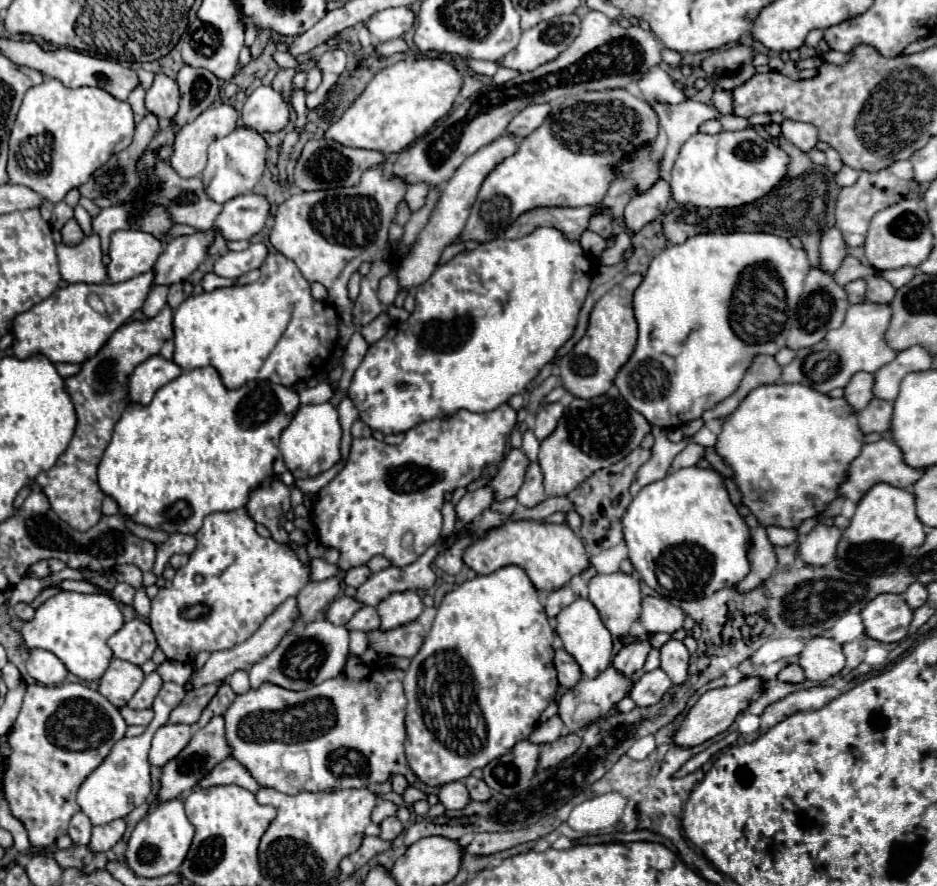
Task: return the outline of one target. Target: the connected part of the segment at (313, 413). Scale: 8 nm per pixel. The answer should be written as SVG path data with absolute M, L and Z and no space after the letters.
M302 404L294 412L290 424L282 430L278 448L284 456L286 468L294 474L294 478L312 478L330 470L340 460L340 438L342 428L334 404Z

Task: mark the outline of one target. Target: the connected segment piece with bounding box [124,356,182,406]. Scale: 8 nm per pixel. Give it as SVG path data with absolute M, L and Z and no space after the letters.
M162 356L148 358L140 366L136 366L136 370L128 376L128 382L124 388L128 404L148 406L154 392L166 382L180 376L180 372L182 368L176 366L172 360L164 360Z

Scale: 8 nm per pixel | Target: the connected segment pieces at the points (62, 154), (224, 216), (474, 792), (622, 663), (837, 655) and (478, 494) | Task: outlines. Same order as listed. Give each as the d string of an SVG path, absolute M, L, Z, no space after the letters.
M46 78L40 86L26 92L14 128L9 135L9 154L6 170L10 184L22 184L38 192L52 204L64 200L64 196L88 182L92 172L100 168L116 150L128 146L134 138L134 114L128 102L120 102L112 94L96 86L66 88L54 78Z
M242 194L224 204L214 230L224 240L250 240L264 228L268 216L270 206L264 196Z
M468 776L464 778L464 784L468 786L468 792L470 792L470 798L472 800L488 800L492 796L492 790L488 788L488 784L480 778L474 778L474 776Z
M632 634L622 638L624 648L614 656L612 666L624 674L624 676L632 676L632 672L638 672L644 668L646 656L650 652L650 644L648 642L636 642Z
M816 636L800 654L800 666L804 668L808 680L826 682L828 678L842 672L842 668L846 666L846 658L840 644L830 638Z
M488 486L478 488L476 492L466 492L466 496L456 504L456 518L468 524L486 508L490 508L490 504L492 504L492 490Z

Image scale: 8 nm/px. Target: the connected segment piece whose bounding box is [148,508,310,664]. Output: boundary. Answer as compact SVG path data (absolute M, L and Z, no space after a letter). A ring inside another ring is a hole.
M244 508L234 512L214 512L204 518L204 526L196 534L198 546L190 554L188 564L176 572L172 588L160 588L152 600L148 624L168 660L192 664L198 652L228 650L248 640L282 602L296 596L308 584L308 568L302 566L298 556L288 546L282 546L272 538L262 538L254 526L256 524L248 518ZM196 574L204 578L202 584L194 582Z

